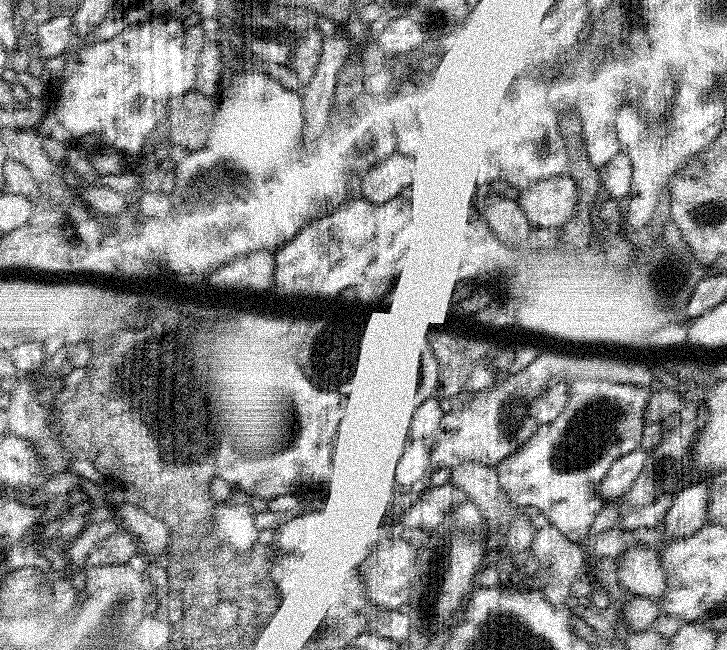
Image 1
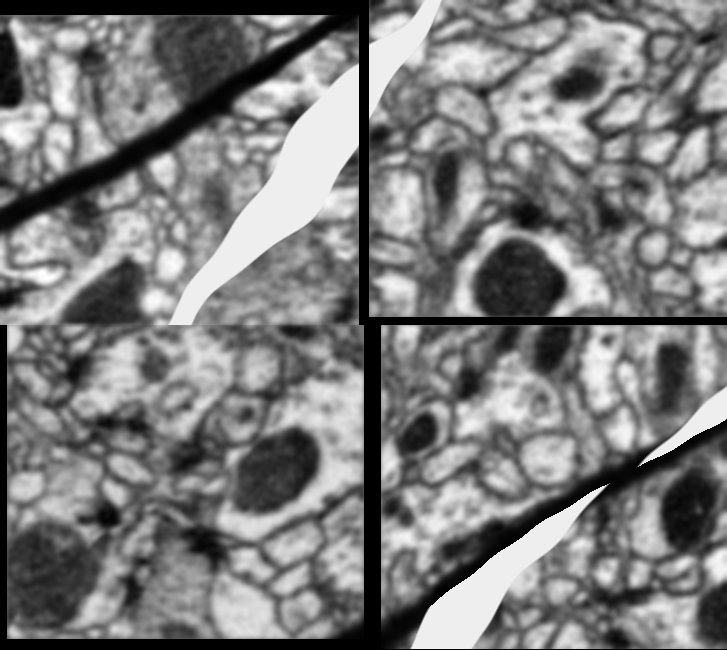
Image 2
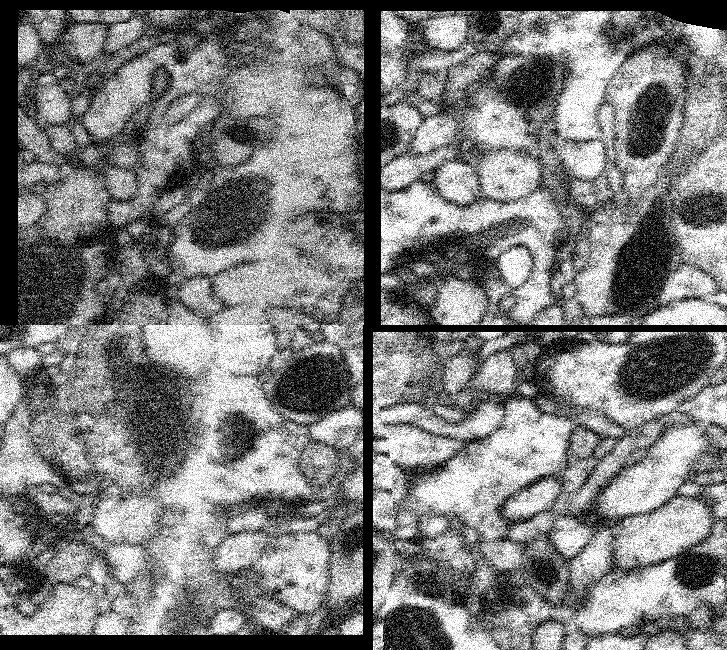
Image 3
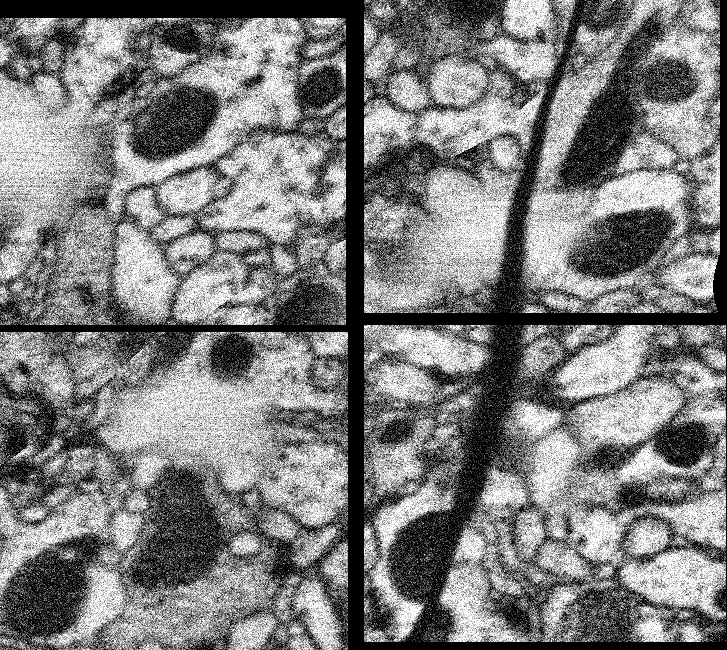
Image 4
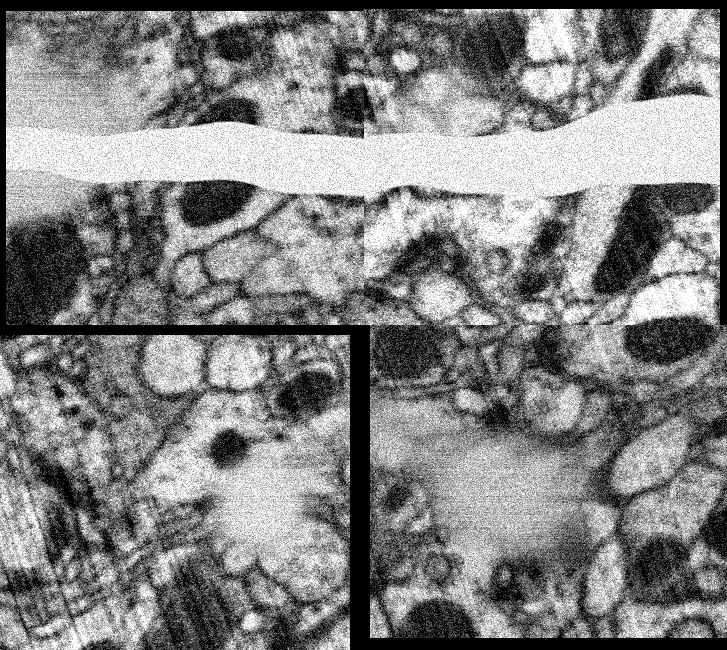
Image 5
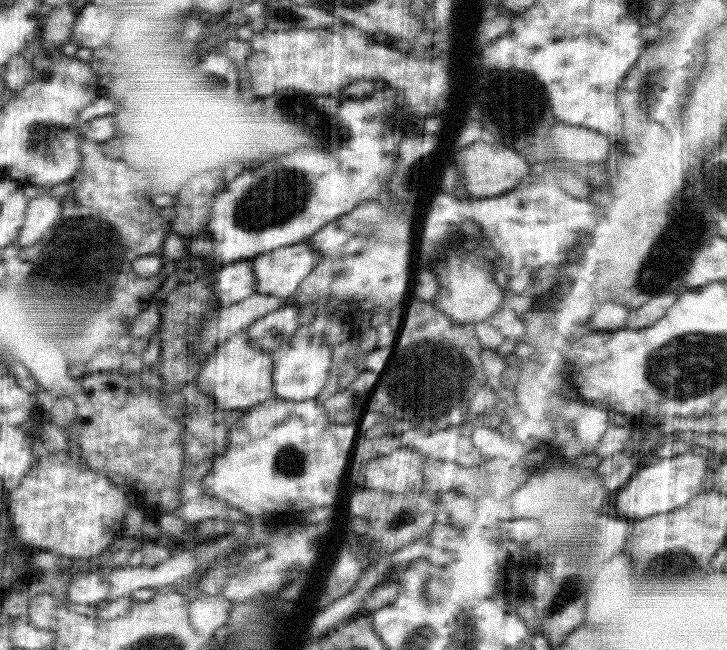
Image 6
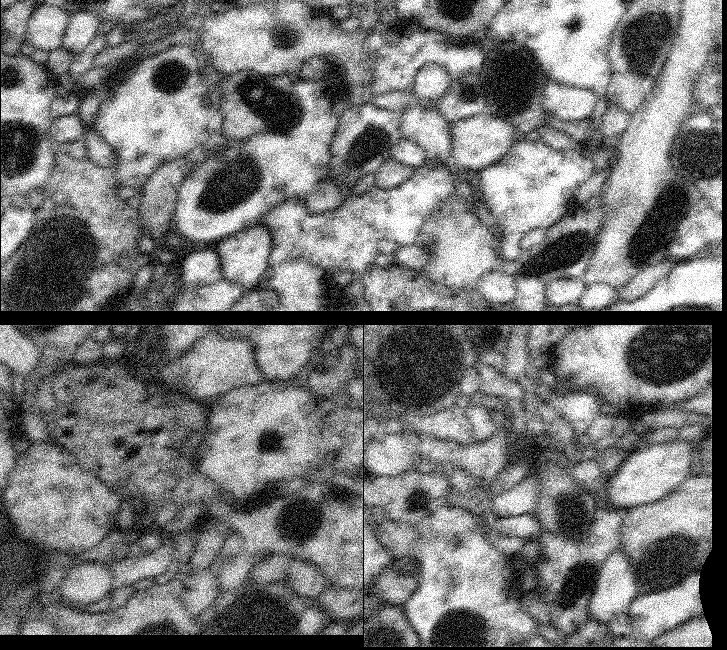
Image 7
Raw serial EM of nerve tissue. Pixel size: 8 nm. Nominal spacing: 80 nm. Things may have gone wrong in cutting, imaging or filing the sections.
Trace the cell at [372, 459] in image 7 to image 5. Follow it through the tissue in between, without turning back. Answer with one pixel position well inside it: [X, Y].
[387, 446]

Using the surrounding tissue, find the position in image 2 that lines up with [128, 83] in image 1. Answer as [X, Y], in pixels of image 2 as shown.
[165, 376]

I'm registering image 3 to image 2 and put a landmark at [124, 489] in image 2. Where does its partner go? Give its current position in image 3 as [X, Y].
[121, 210]

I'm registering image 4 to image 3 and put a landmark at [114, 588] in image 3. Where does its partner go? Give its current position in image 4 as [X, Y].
[123, 494]

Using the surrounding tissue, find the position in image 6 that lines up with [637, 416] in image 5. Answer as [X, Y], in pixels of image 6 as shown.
[656, 447]

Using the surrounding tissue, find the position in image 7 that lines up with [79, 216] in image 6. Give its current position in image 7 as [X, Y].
[54, 218]

